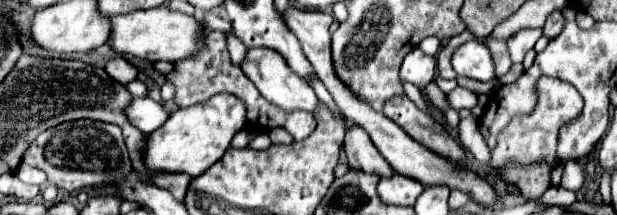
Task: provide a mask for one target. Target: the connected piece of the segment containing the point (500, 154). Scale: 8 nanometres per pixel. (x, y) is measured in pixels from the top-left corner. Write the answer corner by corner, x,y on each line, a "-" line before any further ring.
542,77
538,81
538,105
532,115
528,117
516,117
512,123
500,133
498,145
492,149
490,165
500,169
508,165
534,165
540,161
546,161
552,169
556,169
560,163
556,159
556,143
558,143
558,131
566,121
574,119
582,111
582,97
580,93
560,79

